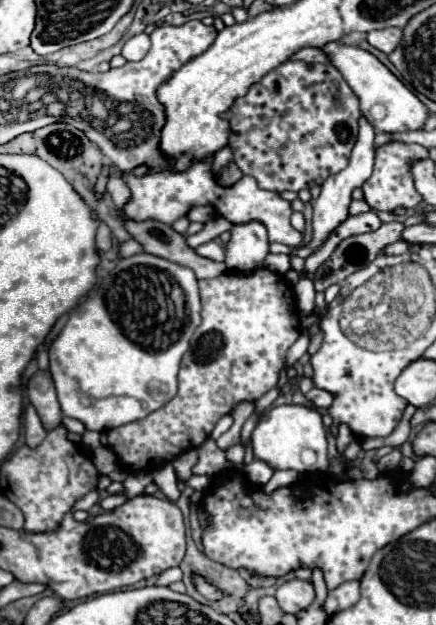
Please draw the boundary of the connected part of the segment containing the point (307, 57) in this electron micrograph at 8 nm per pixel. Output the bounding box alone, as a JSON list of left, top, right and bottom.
[291,48,329,62]

